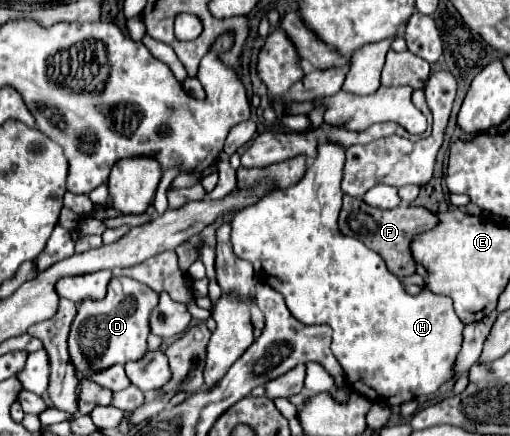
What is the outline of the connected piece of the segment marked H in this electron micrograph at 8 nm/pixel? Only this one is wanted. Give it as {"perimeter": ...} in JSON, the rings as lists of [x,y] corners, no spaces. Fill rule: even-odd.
{"perimeter":[[[321,143],[319,145],[319,155],[315,157],[315,161],[309,165],[307,173],[303,175],[303,179],[287,189],[277,189],[273,191],[271,195],[263,197],[259,203],[251,205],[251,207],[245,207],[241,213],[237,213],[231,221],[231,243],[233,243],[233,251],[241,257],[241,259],[247,259],[249,263],[253,263],[253,267],[257,269],[255,275],[259,281],[271,285],[273,289],[277,289],[279,293],[283,293],[285,299],[287,299],[287,307],[289,311],[293,313],[295,319],[299,319],[301,323],[307,323],[307,325],[315,325],[315,323],[327,323],[331,325],[333,329],[333,355],[335,359],[339,361],[339,365],[343,367],[345,375],[347,375],[347,385],[351,389],[355,389],[357,393],[363,393],[365,397],[369,397],[373,403],[379,403],[379,405],[401,405],[405,401],[411,401],[411,399],[417,399],[421,395],[429,395],[433,391],[437,391],[437,387],[441,383],[445,383],[447,379],[453,377],[453,361],[461,349],[461,341],[463,341],[463,323],[461,319],[455,315],[455,309],[453,309],[453,301],[445,295],[435,295],[427,289],[423,289],[419,295],[409,295],[405,293],[401,281],[387,271],[383,259],[371,251],[369,247],[365,247],[361,241],[357,239],[351,239],[351,237],[345,237],[339,233],[337,229],[337,217],[339,217],[339,211],[341,211],[341,197],[343,197],[343,191],[339,187],[341,183],[341,177],[343,177],[343,161],[345,161],[345,151],[337,145],[331,145],[331,143]]]}

